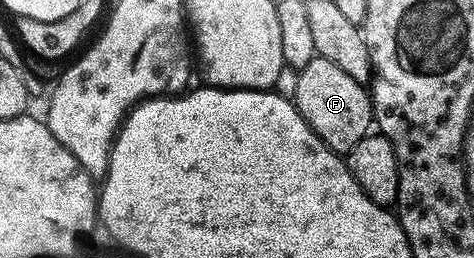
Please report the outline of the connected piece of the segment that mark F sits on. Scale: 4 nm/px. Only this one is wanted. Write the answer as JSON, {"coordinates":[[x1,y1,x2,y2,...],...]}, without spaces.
{"coordinates":[[314,57,302,70,298,71,299,83,292,99,300,116,324,140,324,144,335,154,347,155,375,125,372,94,363,83,352,80,348,72,336,68,332,60]]}

